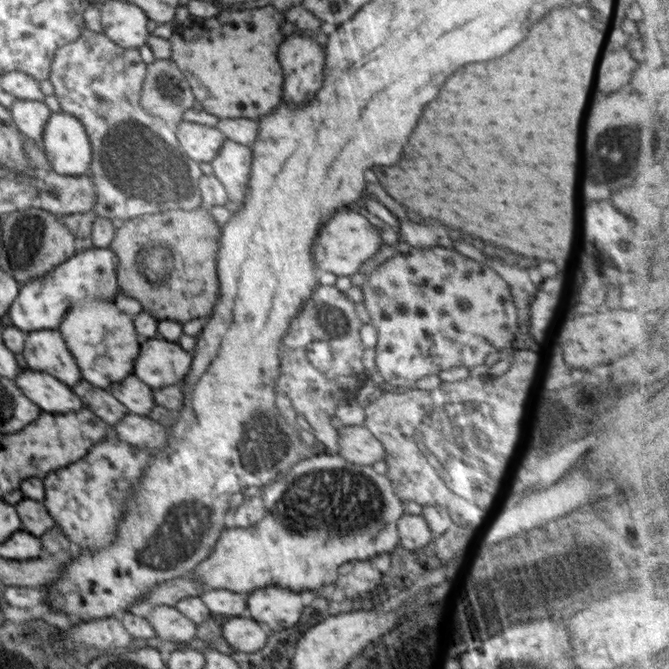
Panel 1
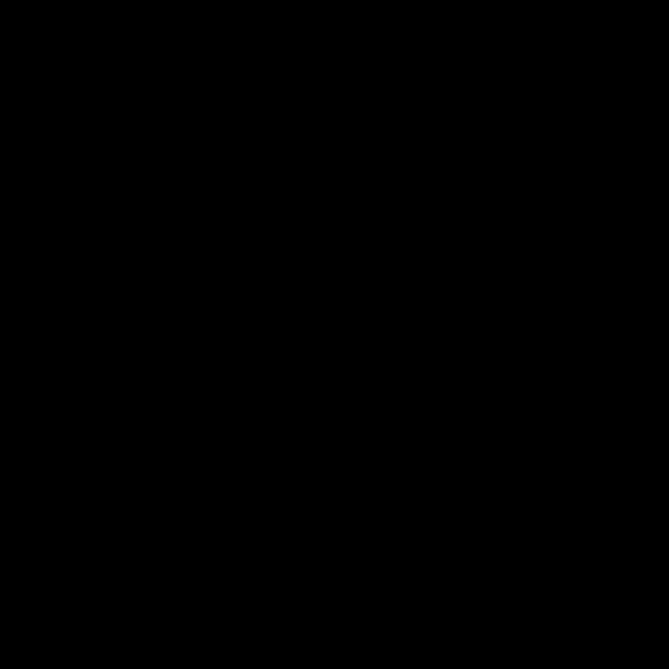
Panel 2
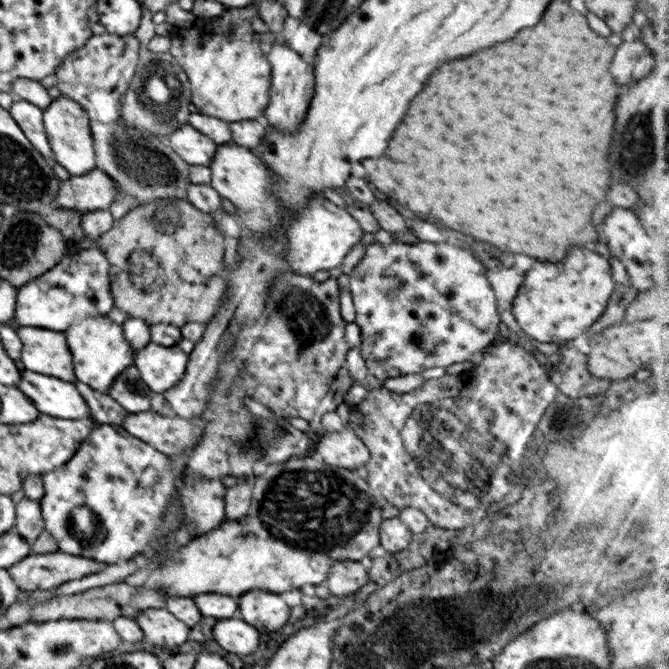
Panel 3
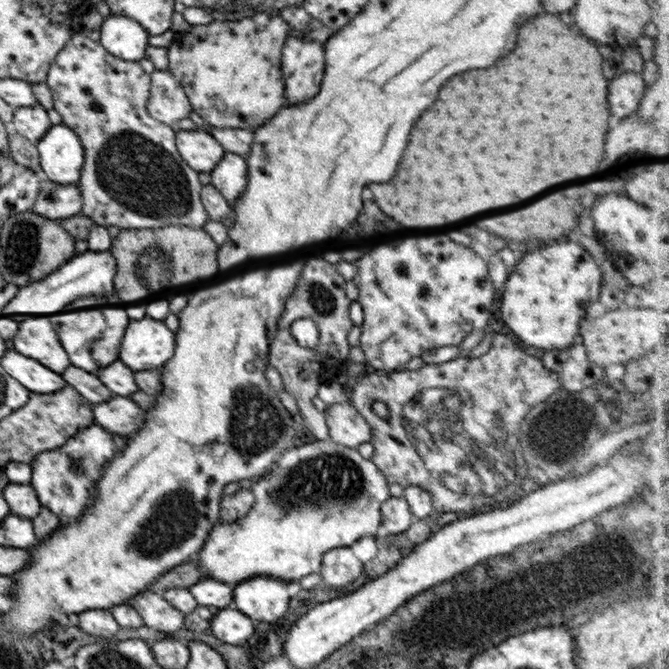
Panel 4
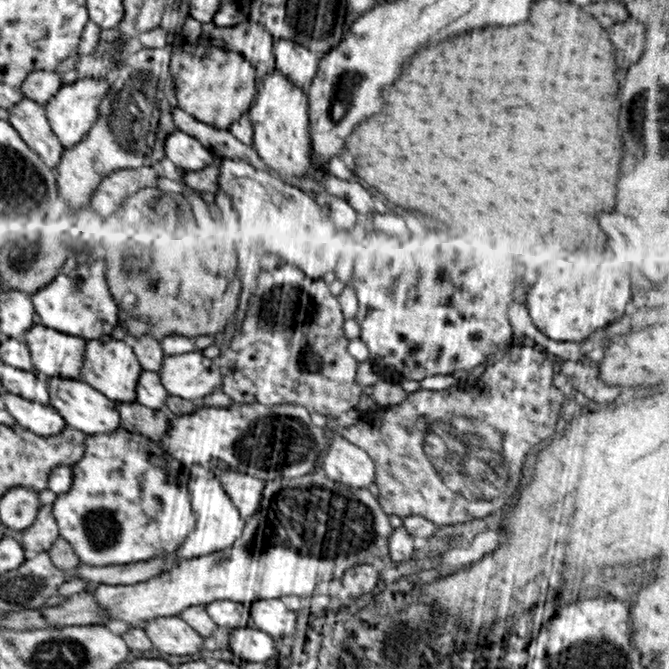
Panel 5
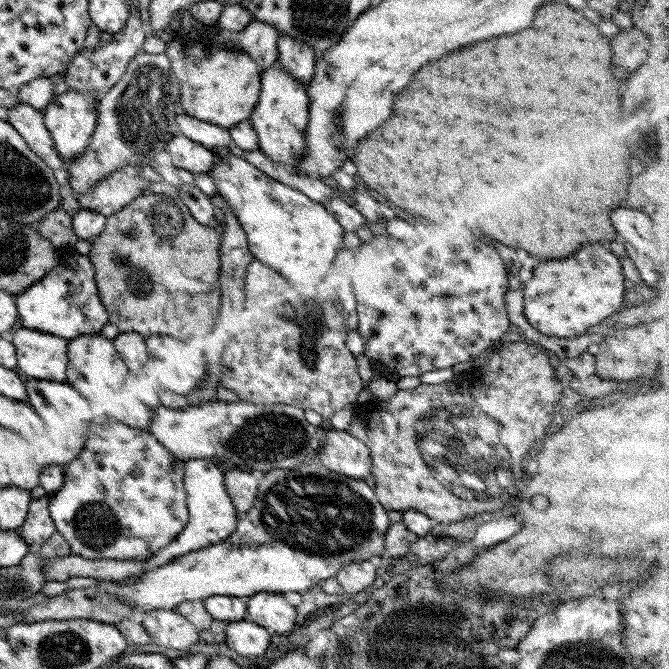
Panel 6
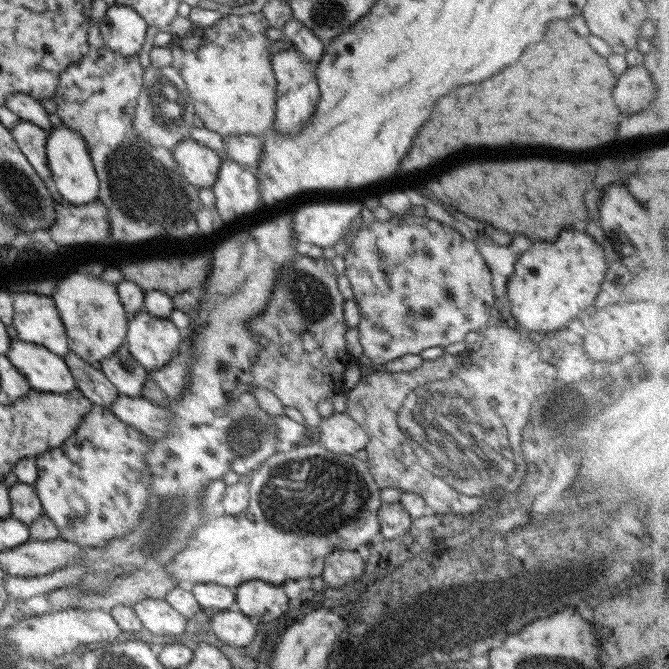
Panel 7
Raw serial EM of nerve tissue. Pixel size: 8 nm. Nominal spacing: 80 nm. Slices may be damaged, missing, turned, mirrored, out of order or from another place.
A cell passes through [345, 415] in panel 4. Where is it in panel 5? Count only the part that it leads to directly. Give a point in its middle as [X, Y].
[345, 463]

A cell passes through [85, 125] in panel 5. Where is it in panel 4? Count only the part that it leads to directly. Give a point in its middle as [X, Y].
[61, 153]

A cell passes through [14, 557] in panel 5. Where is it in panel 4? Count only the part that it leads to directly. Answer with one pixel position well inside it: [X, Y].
[17, 532]

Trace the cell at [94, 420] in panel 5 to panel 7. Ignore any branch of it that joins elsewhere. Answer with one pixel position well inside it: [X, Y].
[42, 371]

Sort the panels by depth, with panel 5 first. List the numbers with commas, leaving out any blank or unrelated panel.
5, 6, 3, 7, 1, 4

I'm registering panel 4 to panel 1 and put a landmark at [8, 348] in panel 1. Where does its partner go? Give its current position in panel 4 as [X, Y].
[0, 335]

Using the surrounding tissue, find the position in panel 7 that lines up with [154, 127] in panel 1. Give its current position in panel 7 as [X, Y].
[154, 146]

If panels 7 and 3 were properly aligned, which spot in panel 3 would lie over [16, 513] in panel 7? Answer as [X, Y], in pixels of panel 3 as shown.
[19, 527]

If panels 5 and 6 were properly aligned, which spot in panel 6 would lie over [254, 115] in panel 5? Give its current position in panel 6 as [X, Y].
[256, 118]

